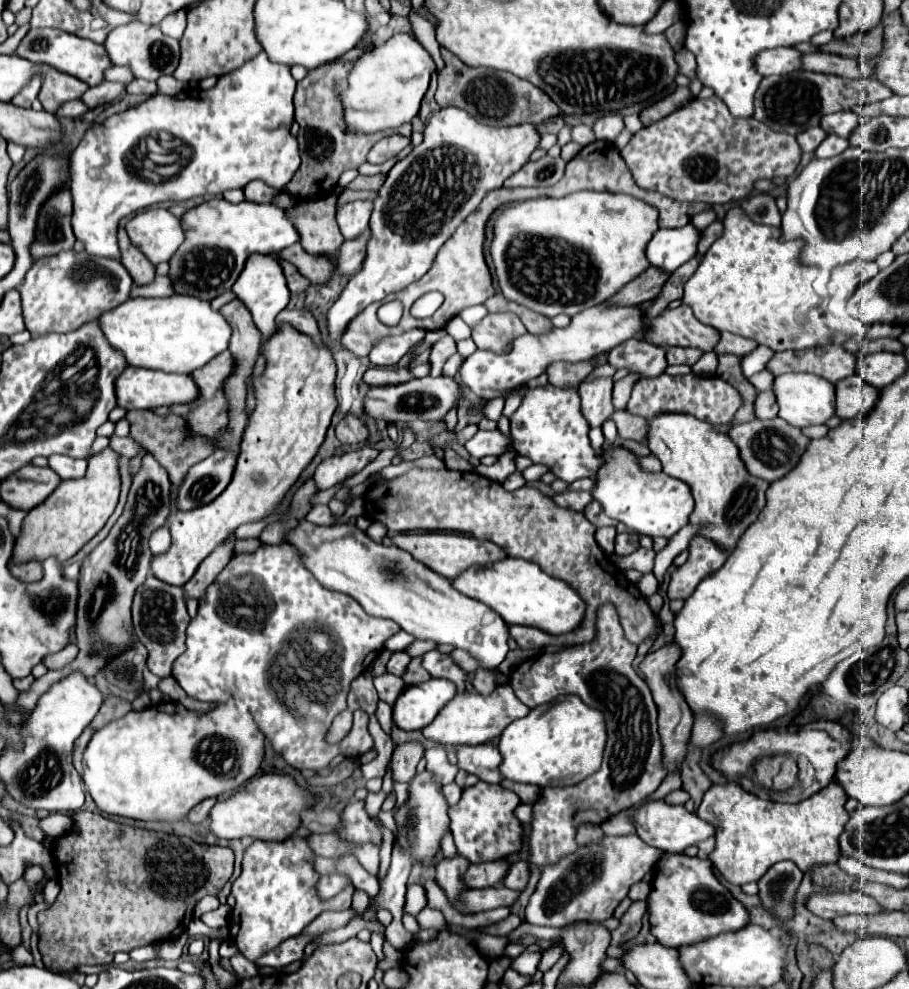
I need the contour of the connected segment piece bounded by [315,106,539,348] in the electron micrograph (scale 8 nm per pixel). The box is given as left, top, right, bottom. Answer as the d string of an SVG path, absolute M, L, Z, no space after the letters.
M455 106L441 108L425 128L425 140L413 148L413 152L397 162L387 174L385 184L379 188L377 198L373 200L371 214L371 238L367 242L367 256L361 270L349 280L339 300L327 312L327 338L315 340L317 346L327 346L329 340L339 340L349 322L363 312L369 304L383 300L385 296L403 290L411 282L419 280L435 262L439 248L453 236L455 228L479 206L483 196L489 190L501 188L503 182L513 176L523 164L527 164L531 152L539 144L539 134L533 124L521 126L487 126L477 122L469 112Z

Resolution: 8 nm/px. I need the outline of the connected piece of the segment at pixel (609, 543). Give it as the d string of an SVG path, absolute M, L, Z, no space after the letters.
M597 528L595 540L599 542L599 546L605 550L605 554L613 554L613 542L615 542L615 528Z

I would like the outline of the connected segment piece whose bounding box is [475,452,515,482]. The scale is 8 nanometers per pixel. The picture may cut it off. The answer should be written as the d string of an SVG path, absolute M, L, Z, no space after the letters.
M505 452L505 454L501 454L501 456L497 458L497 462L491 464L491 466L479 464L479 466L475 468L475 472L481 474L481 476L485 476L485 478L491 478L491 480L495 480L495 482L505 482L507 476L511 476L511 474L515 472L515 464L511 462L513 456L515 456L515 452Z

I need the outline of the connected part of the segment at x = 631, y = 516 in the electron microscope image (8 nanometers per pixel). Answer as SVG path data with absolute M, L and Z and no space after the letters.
M605 444L601 458L603 464L597 470L597 484L591 494L593 500L601 504L607 516L623 522L629 530L651 538L671 538L679 528L689 522L695 502L685 482L667 476L665 472L643 470L639 464L639 456L617 444Z

